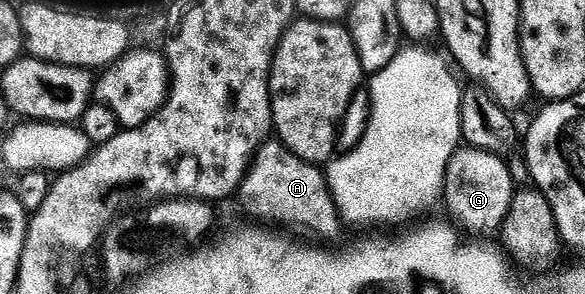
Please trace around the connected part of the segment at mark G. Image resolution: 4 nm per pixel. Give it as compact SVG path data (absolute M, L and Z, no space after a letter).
M459 149L453 155L445 175L443 203L458 226L464 227L472 236L495 234L502 228L512 201L517 192L517 185L509 168L500 167L490 152L476 149Z

